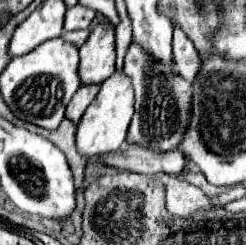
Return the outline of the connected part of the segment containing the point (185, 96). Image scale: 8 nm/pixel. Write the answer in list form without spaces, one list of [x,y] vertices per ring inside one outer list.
[[[135,42],[127,48],[123,70],[133,80],[135,88],[135,114],[127,132],[127,144],[137,144],[159,152],[179,148],[179,142],[183,142],[183,132],[187,132],[187,118],[191,116],[191,84],[173,74],[157,58],[151,58],[151,54]]]

